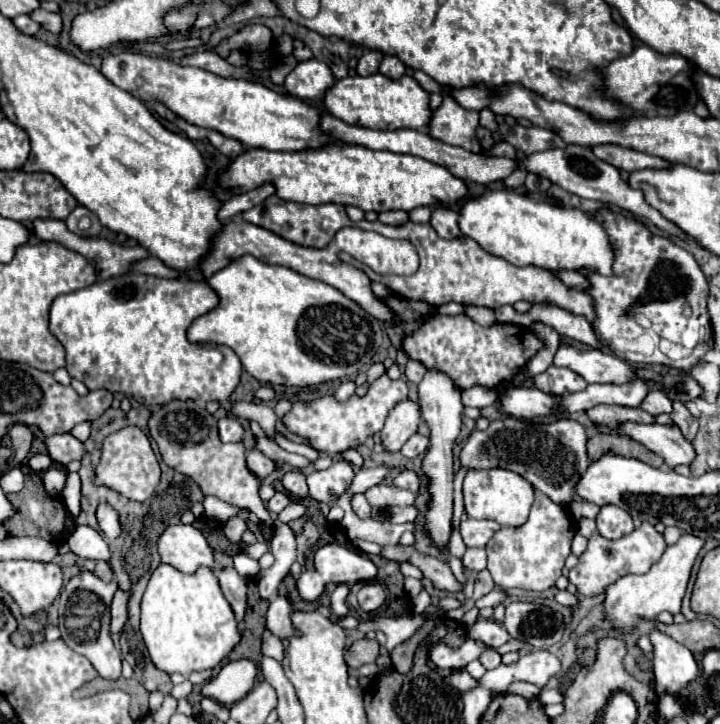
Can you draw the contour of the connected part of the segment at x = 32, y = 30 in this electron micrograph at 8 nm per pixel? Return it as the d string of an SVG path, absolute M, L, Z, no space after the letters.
M17 15L17 17L13 17L11 21L13 21L13 25L15 25L23 35L35 35L35 33L39 31L39 27L41 27L39 23L31 21L29 15Z

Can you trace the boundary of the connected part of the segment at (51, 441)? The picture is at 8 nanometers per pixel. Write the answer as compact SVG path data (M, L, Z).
M57 433L45 437L45 447L49 451L49 457L61 465L67 465L73 459L83 457L83 443L69 433L61 433L61 435Z

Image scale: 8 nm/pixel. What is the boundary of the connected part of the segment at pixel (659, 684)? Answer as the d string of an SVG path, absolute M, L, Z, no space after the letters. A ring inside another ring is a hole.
M661 631L649 633L653 645L653 671L655 671L655 689L665 691L665 695L675 695L681 687L693 681L701 671L695 655L669 635Z

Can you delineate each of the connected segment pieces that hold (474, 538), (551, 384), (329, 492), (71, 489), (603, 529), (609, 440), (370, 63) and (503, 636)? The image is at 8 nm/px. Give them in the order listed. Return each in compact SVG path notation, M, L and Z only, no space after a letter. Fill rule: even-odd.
M467 519L461 523L461 537L467 547L485 547L487 541L501 529L497 521L491 519Z
M551 365L545 373L535 377L535 387L541 391L547 391L547 393L565 395L565 393L583 391L587 387L587 381L567 367Z
M345 459L335 461L331 467L327 467L323 471L313 471L307 477L309 495L315 501L321 501L321 503L329 501L331 503L347 489L347 483L351 483L353 475L355 473L353 473L353 467L349 461L345 461Z
M67 473L67 483L65 483L65 489L61 491L61 497L63 497L67 511L73 517L79 517L79 513L81 513L81 481L79 481L77 473Z
M607 505L597 515L597 529L599 535L603 535L605 539L619 539L623 535L629 535L635 529L635 525L627 511L615 505Z
M597 433L597 435L589 437L587 451L589 451L591 461L599 459L599 455L605 455L605 453L617 453L623 457L639 459L651 467L663 467L663 463L665 463L659 455L655 455L647 447L643 447L641 443L637 443L629 437L623 437L623 435L613 435L613 433Z
M365 51L365 55L357 63L357 73L359 75L373 75L373 73L377 73L381 59L383 59L381 51Z
M479 617L469 627L469 637L475 639L475 641L493 645L493 647L499 647L499 645L503 645L503 643L507 643L511 639L507 629L501 623L497 623L495 619L483 619L483 617Z

